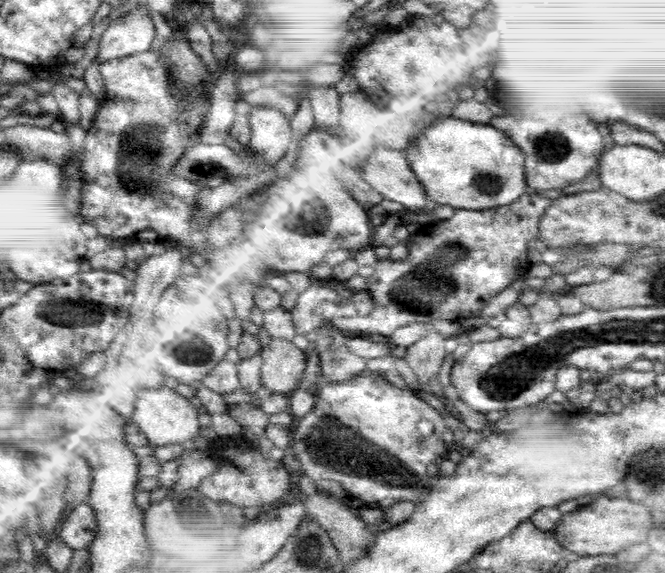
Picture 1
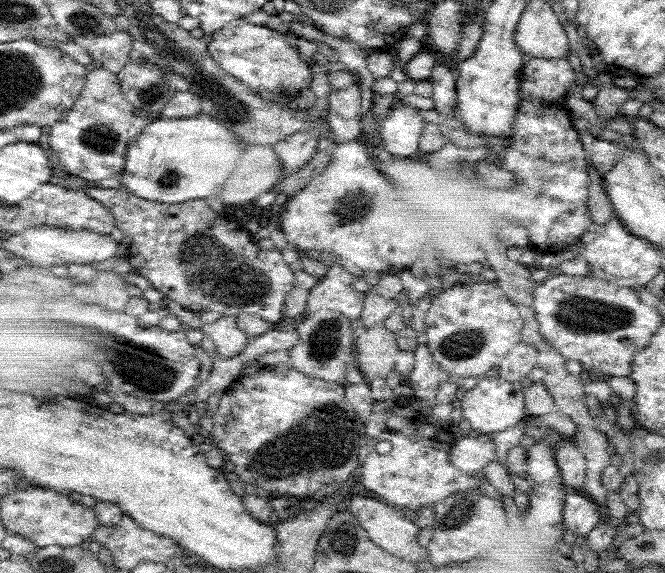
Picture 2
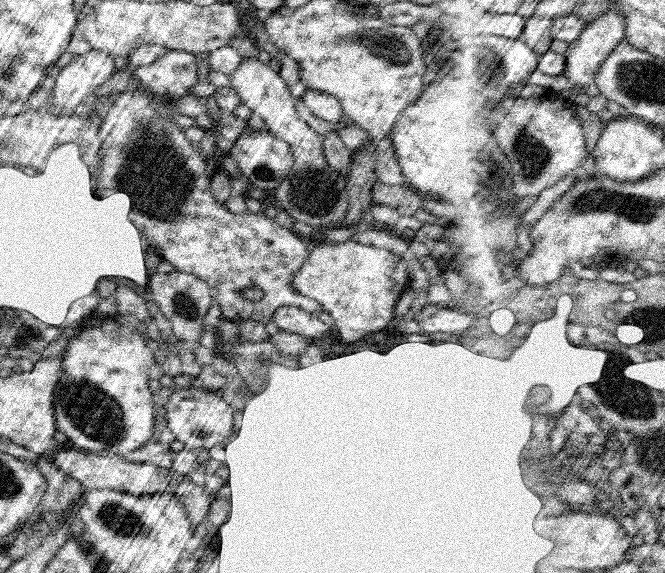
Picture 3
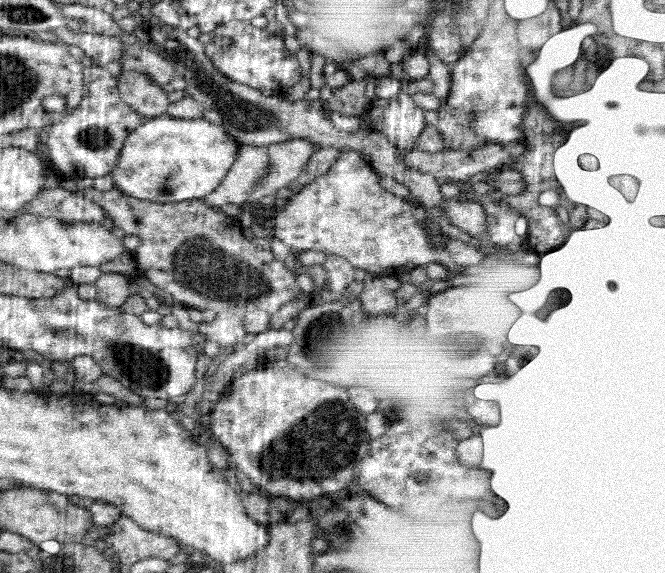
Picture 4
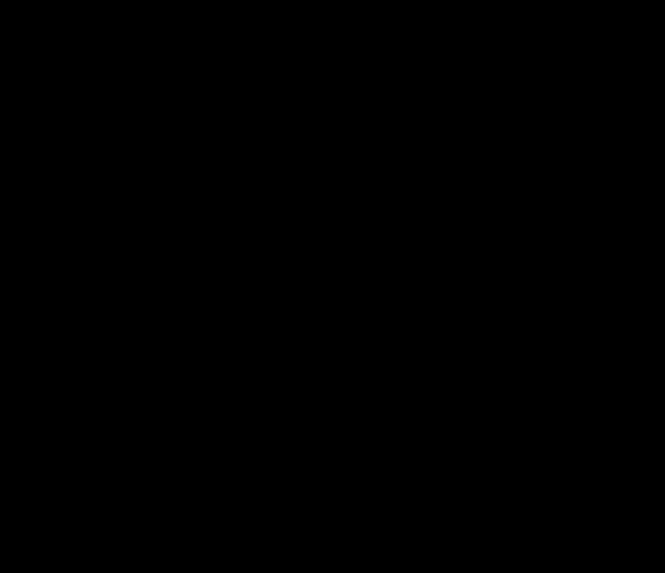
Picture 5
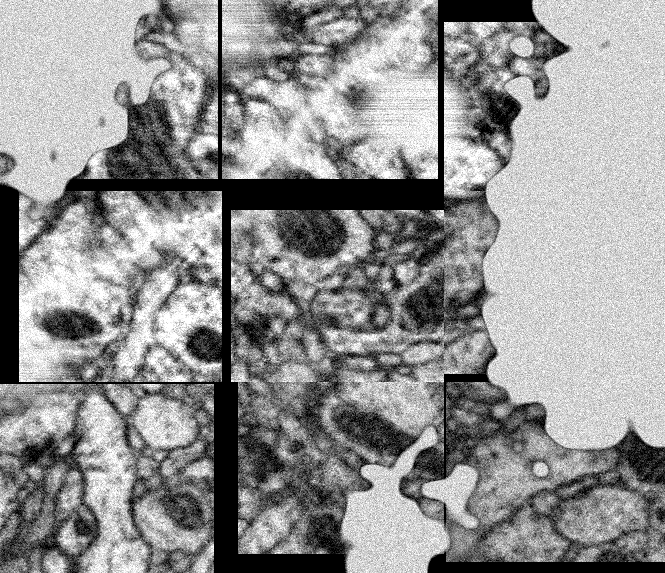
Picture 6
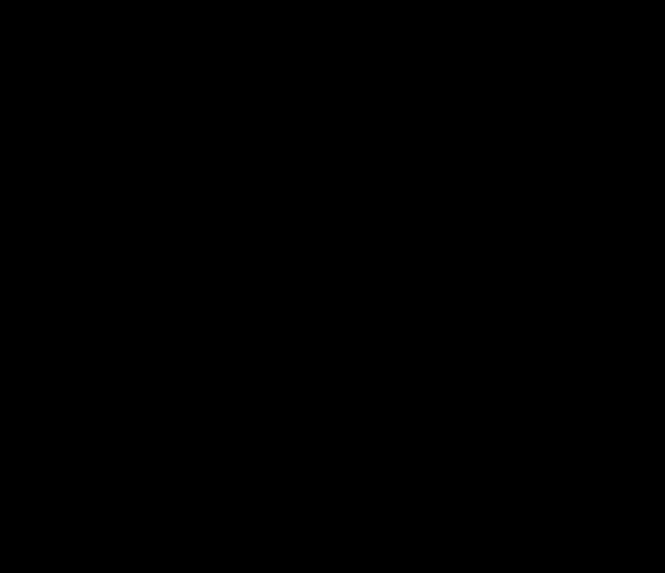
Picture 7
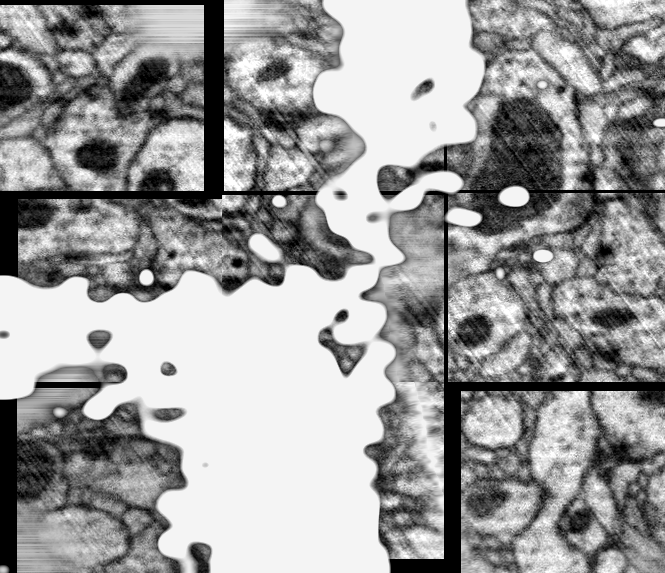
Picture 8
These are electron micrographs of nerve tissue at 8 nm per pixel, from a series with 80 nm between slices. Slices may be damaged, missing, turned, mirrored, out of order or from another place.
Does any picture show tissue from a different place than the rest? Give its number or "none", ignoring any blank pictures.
none

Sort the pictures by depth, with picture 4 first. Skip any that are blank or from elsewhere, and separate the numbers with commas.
4, 2, 1, 6, 8, 3

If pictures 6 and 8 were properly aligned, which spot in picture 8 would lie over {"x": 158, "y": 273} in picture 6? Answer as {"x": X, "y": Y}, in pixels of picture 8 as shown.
{"x": 520, "y": 264}

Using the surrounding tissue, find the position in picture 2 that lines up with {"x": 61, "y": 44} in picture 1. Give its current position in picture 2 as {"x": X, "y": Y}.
{"x": 611, "y": 51}

